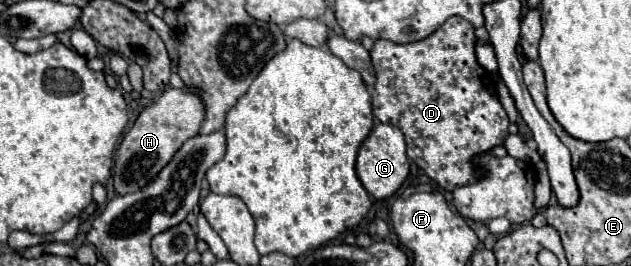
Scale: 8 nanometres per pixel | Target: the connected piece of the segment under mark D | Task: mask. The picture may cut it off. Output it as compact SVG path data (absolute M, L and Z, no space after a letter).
M452 16L424 40L394 44L380 38L370 50L376 72L372 90L374 116L402 130L408 158L448 192L474 184L484 176L474 166L474 158L500 146L510 126L498 100L496 84L490 72L478 64L474 48L474 26L464 18Z

